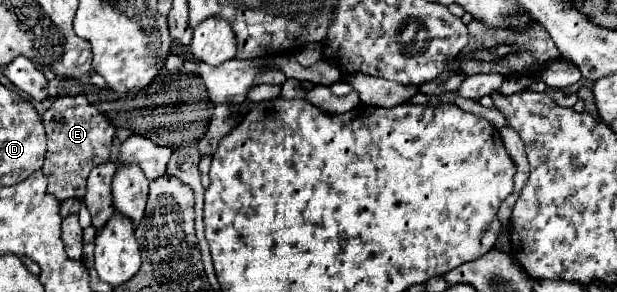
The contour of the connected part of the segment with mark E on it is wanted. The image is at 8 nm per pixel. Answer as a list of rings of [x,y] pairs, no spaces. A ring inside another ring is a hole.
[[[82,94],[56,98],[54,104],[42,114],[42,124],[48,136],[48,150],[42,166],[42,172],[48,178],[48,194],[56,196],[58,200],[82,200],[90,168],[106,162],[110,156],[110,144],[116,132],[114,126]]]

